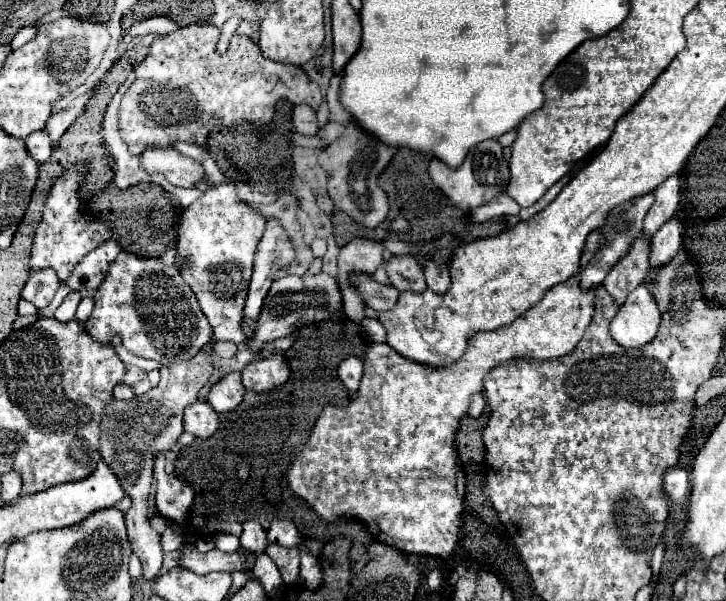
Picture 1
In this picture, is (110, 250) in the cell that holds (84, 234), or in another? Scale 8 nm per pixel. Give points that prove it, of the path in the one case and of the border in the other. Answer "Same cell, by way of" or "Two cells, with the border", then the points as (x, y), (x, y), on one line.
Two cells, with the border (64, 283), (76, 264), (79, 264), (100, 244), (111, 239)

